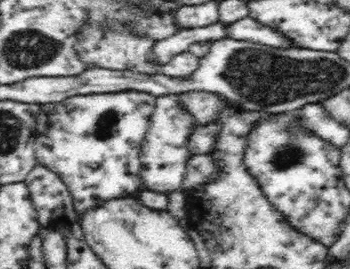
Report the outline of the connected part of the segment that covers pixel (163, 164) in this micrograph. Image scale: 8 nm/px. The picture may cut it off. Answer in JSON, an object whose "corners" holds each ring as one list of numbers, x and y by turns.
{"corners":[[170,93,170,95,156,97,156,105,150,116,150,125,139,153,142,166,141,179,144,187,163,194,180,189,181,183,186,177,188,160,191,158,187,151,187,139,198,127,195,119,179,102,179,95,180,93]]}

